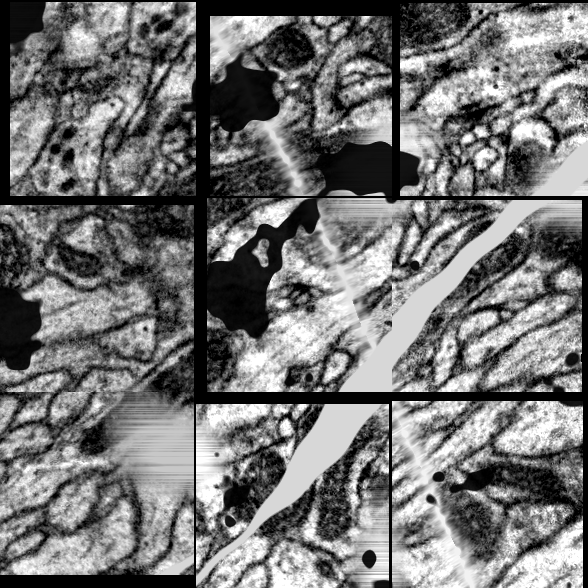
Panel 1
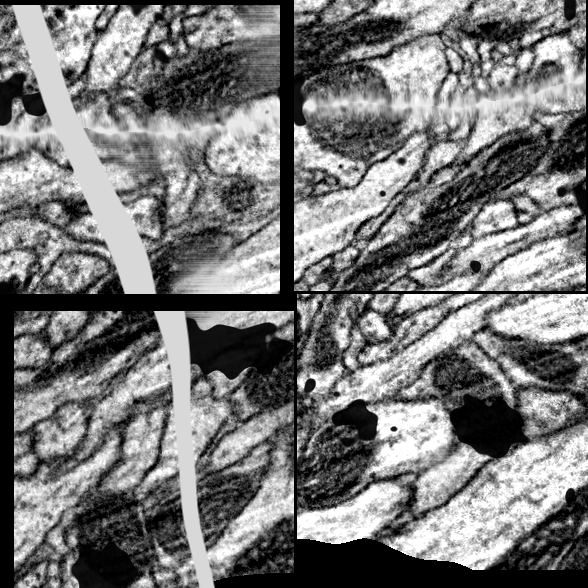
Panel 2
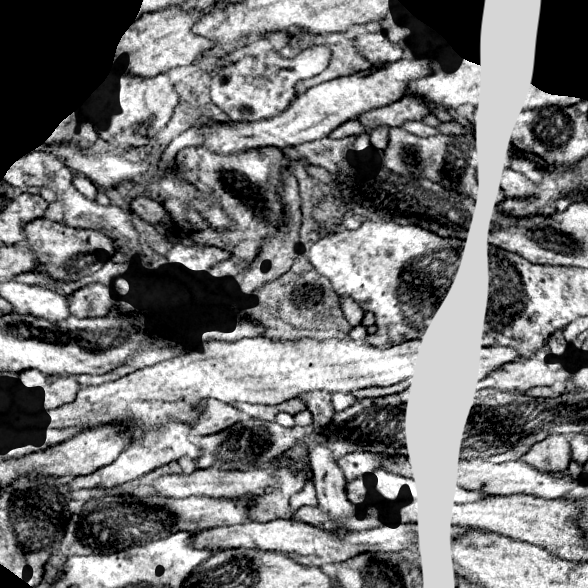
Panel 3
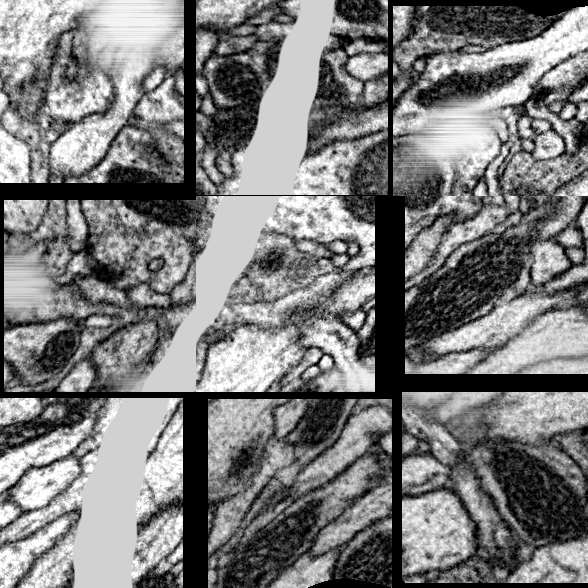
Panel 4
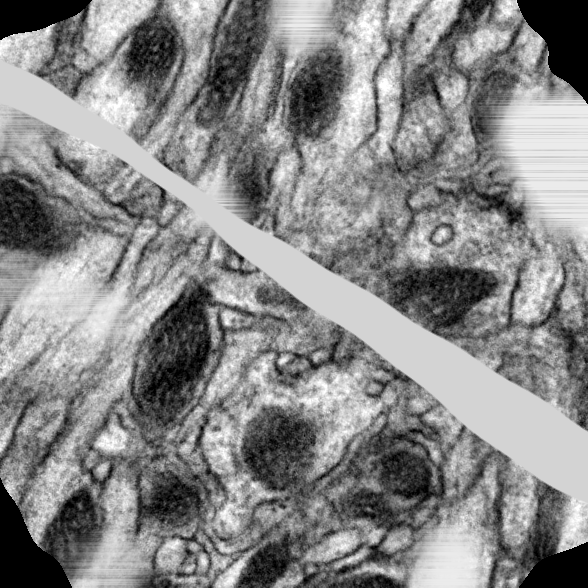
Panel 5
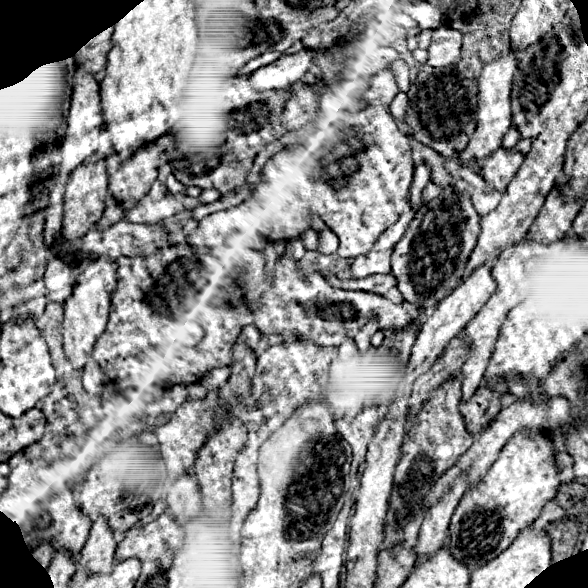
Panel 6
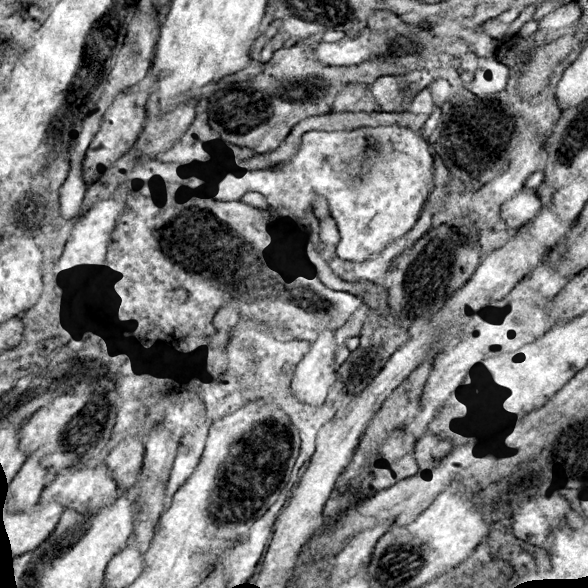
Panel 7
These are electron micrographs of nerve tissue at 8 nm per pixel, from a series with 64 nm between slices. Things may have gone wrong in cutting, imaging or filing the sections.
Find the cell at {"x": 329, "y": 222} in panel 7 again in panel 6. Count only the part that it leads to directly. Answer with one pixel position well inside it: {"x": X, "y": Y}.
{"x": 329, "y": 242}

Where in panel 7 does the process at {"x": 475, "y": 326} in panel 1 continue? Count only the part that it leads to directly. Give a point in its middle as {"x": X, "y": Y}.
{"x": 521, "y": 210}

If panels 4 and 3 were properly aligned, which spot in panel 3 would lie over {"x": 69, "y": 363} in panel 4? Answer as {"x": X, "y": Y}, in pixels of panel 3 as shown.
{"x": 83, "y": 284}

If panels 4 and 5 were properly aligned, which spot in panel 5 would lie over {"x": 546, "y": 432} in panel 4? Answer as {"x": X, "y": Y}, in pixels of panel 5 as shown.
{"x": 41, "y": 285}

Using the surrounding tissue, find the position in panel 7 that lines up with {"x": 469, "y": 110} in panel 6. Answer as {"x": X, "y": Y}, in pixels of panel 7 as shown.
{"x": 500, "y": 146}

